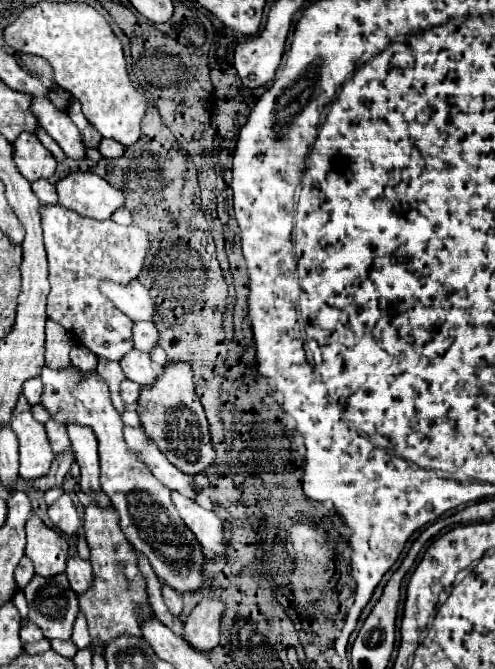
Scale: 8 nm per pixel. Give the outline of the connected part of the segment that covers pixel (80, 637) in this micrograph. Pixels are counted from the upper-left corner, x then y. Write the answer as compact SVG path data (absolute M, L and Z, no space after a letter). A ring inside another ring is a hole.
M78 615L76 623L74 623L74 633L72 633L72 641L76 645L76 649L86 649L90 645L90 635L88 635L88 627L84 625L84 617Z

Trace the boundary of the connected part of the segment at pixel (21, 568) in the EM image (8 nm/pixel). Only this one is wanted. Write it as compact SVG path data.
M22 557L22 559L20 559L14 577L16 577L16 583L18 583L20 587L24 587L24 585L34 577L34 567L32 567L32 561L30 561L28 557Z

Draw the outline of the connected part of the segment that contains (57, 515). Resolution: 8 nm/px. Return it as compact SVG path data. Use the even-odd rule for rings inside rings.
M64 493L60 499L56 499L50 507L48 507L48 517L52 519L52 523L64 533L64 535L74 535L80 529L80 519L76 513L76 507L70 499L68 493Z

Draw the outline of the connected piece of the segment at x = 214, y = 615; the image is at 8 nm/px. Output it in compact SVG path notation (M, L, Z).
M202 599L184 621L184 639L200 651L214 649L220 643L220 621L224 611L224 601Z

